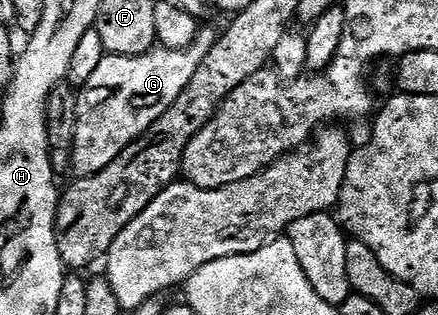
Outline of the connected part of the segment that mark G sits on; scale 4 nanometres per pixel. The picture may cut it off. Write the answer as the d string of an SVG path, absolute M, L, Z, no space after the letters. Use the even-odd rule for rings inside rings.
M199 28L196 39L188 49L163 49L155 47L144 55L115 57L106 55L86 85L77 94L76 131L70 163L78 177L91 177L96 171L104 171L120 151L124 151L137 139L176 99L180 91L192 83L196 67L204 63L204 55L212 51L220 33L216 28Z

